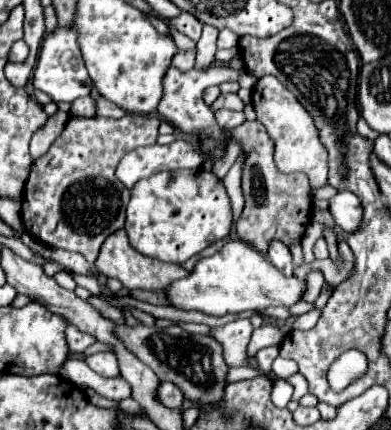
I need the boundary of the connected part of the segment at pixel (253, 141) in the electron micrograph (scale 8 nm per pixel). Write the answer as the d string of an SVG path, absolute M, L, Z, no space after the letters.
M245 121L241 127L231 129L229 137L239 137L243 151L247 153L247 163L243 171L243 195L245 209L235 223L235 231L241 241L251 243L261 253L267 253L269 239L281 239L285 245L297 241L306 231L312 216L312 201L309 199L309 179L303 173L279 173L273 163L275 143L267 135L265 127L259 121Z

